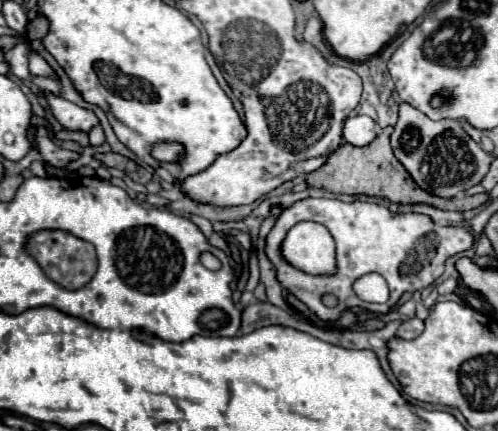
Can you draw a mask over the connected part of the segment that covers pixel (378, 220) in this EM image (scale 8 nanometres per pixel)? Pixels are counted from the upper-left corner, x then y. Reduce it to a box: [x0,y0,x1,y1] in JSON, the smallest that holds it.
[265,198,471,322]

